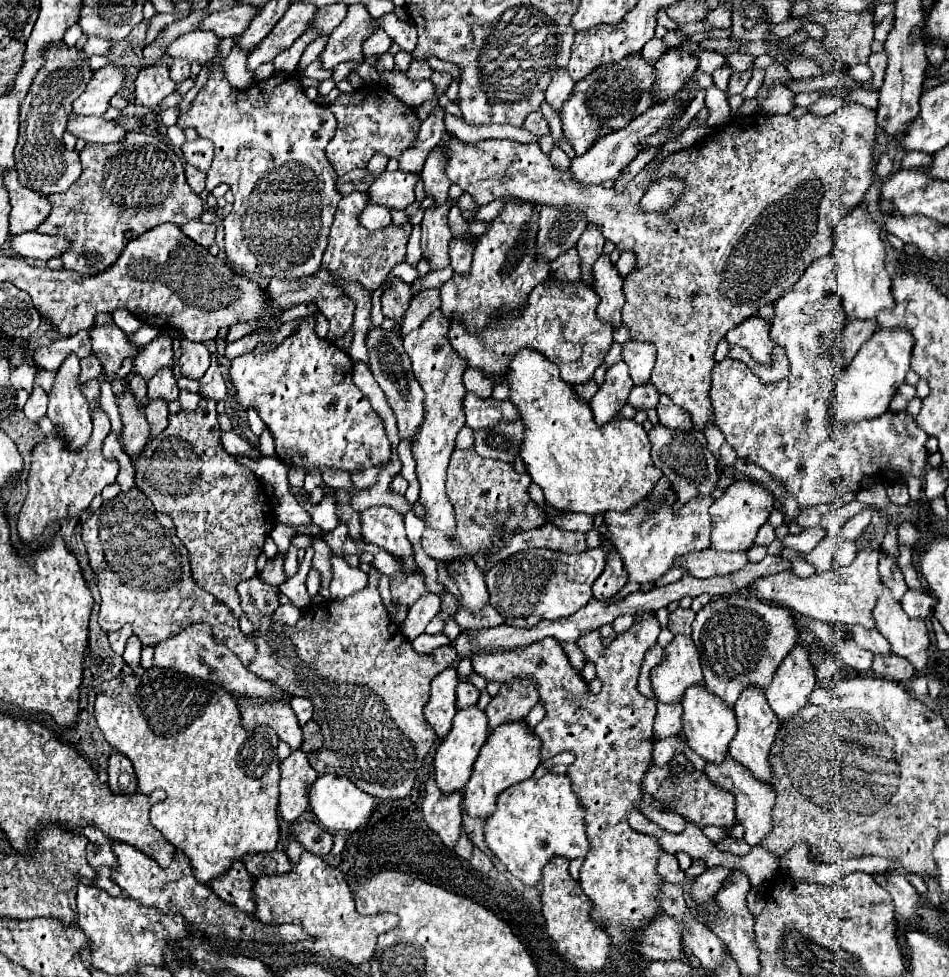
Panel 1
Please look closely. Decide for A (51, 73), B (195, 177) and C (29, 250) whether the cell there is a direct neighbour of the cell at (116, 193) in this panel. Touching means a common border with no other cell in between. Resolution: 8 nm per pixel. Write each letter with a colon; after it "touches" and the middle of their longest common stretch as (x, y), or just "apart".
A: touches (72, 182)
B: touches (188, 182)
C: touches (55, 236)

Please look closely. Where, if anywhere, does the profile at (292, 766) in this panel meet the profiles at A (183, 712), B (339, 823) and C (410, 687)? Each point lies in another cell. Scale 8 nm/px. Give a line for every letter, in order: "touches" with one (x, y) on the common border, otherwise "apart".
A: touches (279, 772)
B: touches (309, 791)
C: touches (311, 765)

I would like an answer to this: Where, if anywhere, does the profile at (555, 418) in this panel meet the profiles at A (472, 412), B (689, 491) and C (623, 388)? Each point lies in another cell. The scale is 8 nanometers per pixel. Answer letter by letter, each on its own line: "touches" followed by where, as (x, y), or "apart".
A: touches (517, 409)
B: touches (650, 455)
C: touches (595, 421)

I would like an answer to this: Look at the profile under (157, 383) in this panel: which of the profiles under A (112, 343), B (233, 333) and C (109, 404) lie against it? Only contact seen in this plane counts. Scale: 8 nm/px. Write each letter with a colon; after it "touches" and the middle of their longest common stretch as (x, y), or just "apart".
A: apart
B: apart
C: apart

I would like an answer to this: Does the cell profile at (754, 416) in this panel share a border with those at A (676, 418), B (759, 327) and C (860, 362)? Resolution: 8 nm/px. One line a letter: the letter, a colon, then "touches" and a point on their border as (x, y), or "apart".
A: apart
B: touches (771, 334)
C: touches (841, 421)

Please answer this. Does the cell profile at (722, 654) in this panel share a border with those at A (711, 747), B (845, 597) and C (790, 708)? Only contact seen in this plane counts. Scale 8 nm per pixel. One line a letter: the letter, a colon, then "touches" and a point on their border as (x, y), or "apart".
A: touches (717, 696)
B: touches (771, 602)
C: touches (779, 665)

